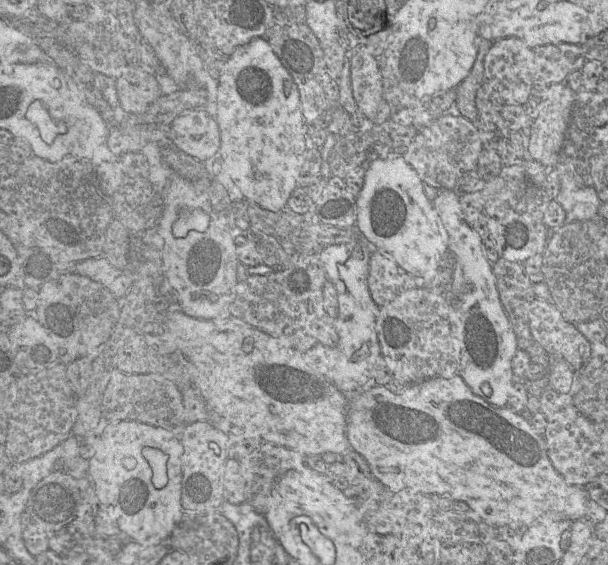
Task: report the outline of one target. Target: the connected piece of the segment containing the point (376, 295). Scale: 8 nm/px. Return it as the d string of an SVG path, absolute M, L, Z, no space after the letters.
M373 250L369 261L368 287L371 297L381 307L398 295L399 266L389 256Z

